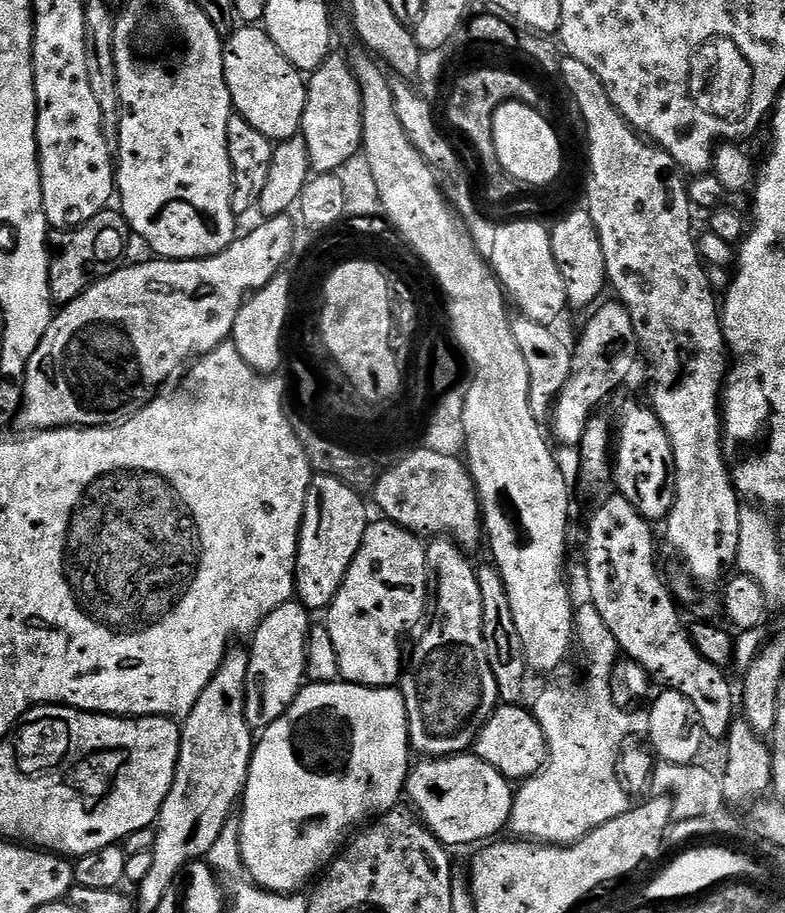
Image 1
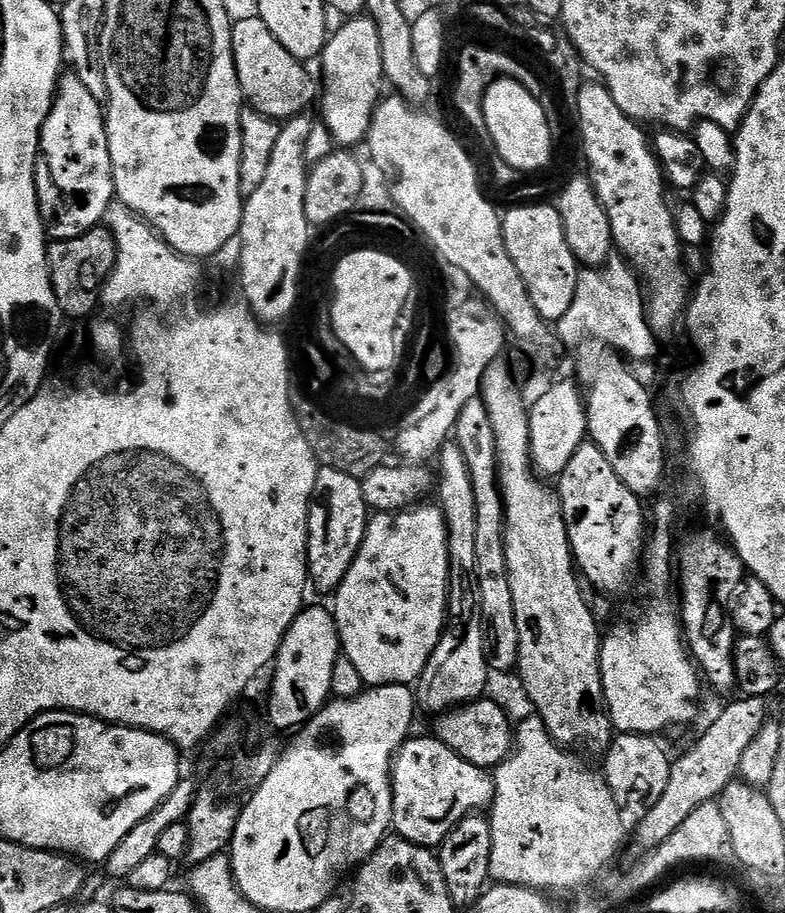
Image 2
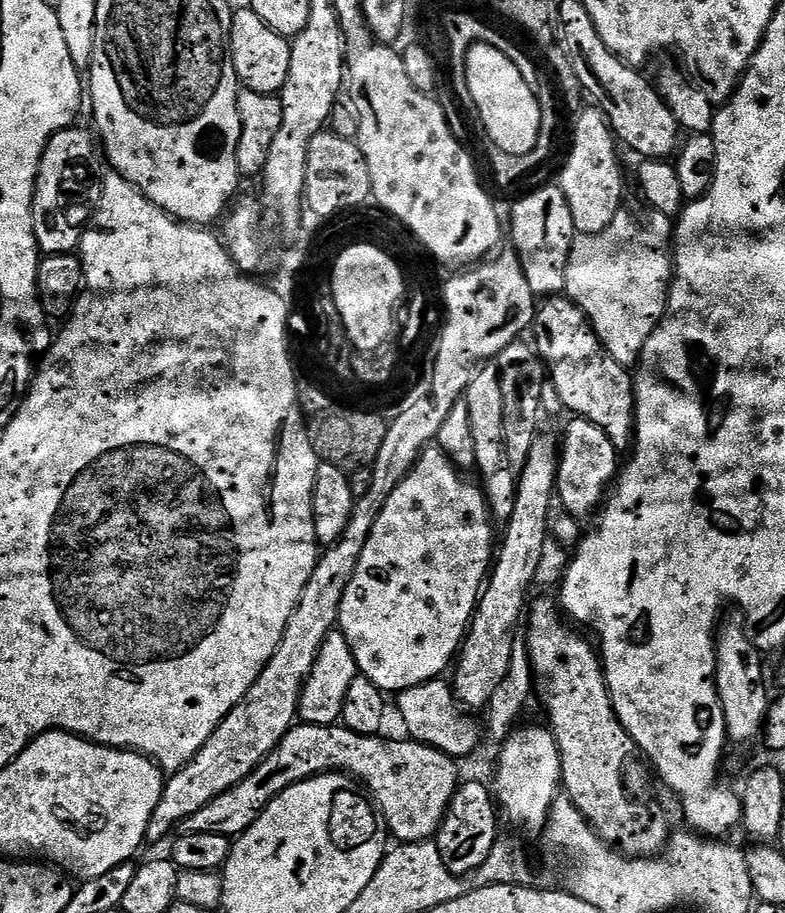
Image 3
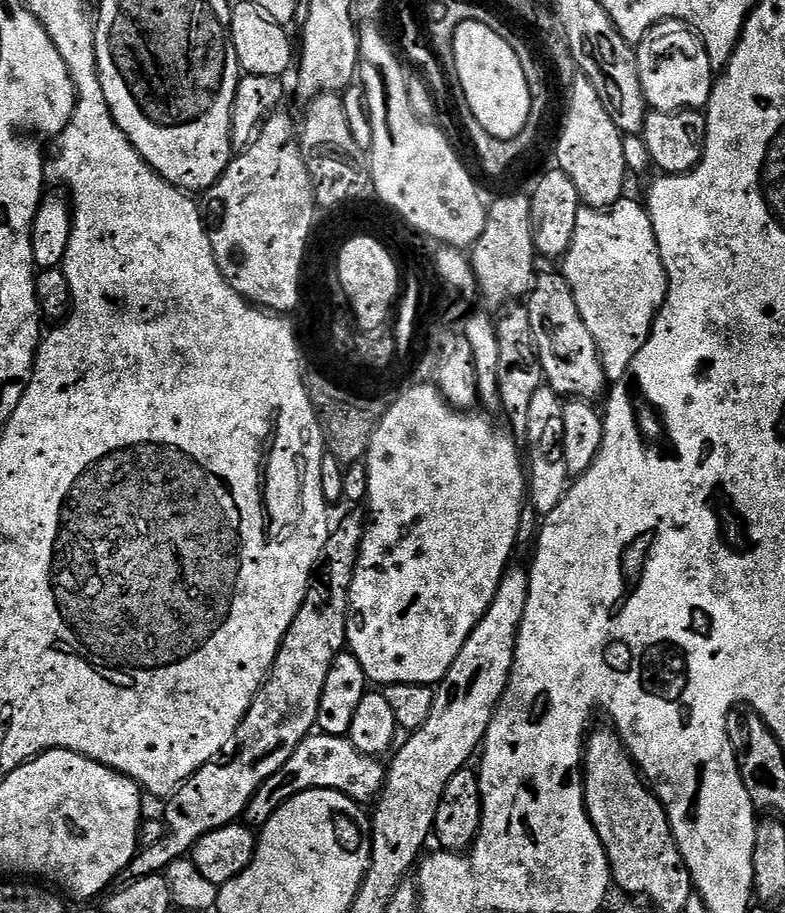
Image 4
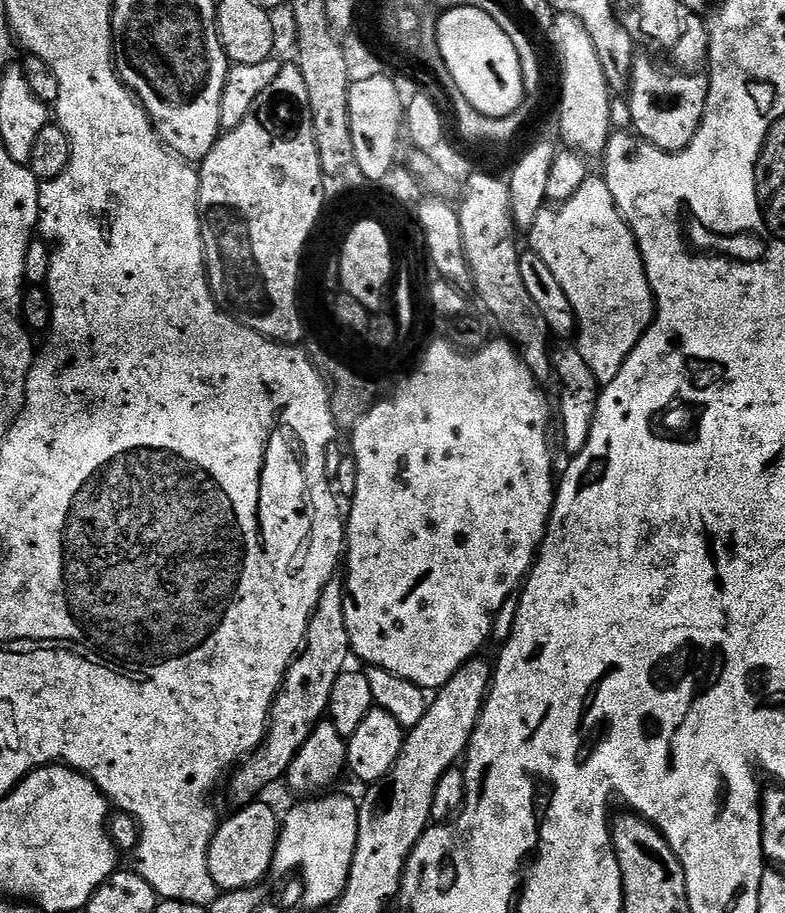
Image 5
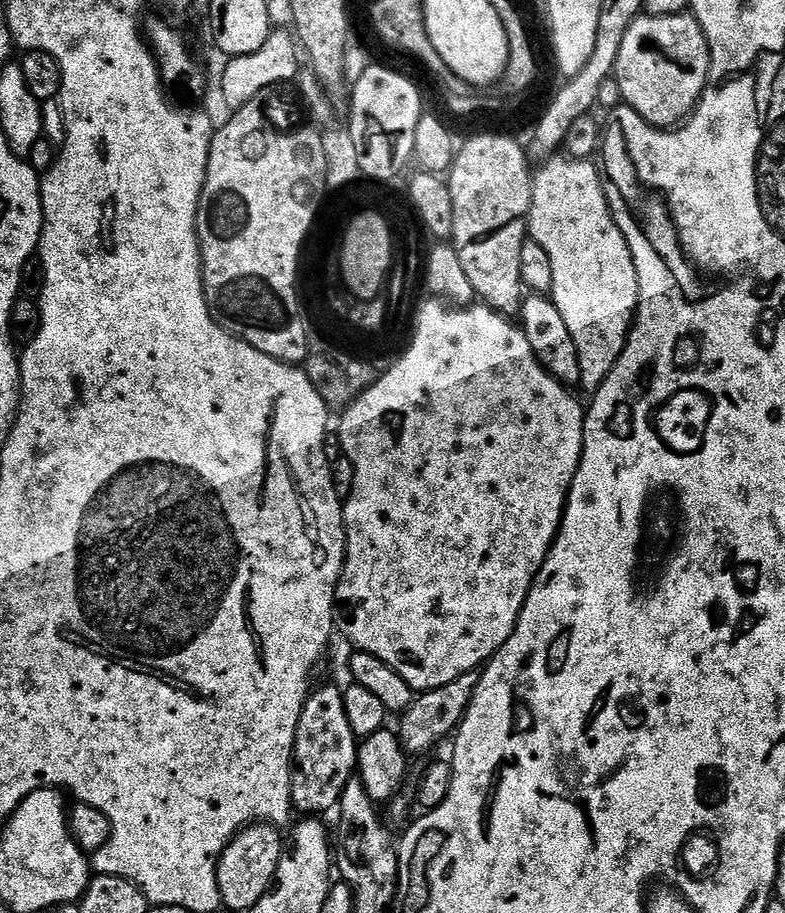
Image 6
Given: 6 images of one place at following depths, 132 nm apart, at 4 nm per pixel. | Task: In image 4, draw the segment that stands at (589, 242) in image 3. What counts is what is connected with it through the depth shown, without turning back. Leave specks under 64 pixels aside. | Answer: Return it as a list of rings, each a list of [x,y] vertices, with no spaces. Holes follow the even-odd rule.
[[[629,198],[620,199],[610,209],[581,207],[580,222],[574,226],[574,238],[566,255],[562,257],[562,274],[570,282],[574,302],[578,302],[578,314],[586,322],[586,330],[594,334],[594,342],[600,351],[600,361],[609,381],[622,380],[628,367],[634,362],[638,350],[646,346],[652,333],[660,307],[668,293],[668,275],[658,250],[658,238],[650,214],[643,203]]]

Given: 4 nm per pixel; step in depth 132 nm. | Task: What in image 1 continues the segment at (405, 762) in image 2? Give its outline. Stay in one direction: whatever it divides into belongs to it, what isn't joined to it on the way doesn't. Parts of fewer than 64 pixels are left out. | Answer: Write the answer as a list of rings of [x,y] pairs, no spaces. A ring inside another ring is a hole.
[[[475,754],[420,758],[417,761],[411,765],[406,781],[406,800],[413,804],[415,815],[445,848],[455,850],[467,844],[480,846],[499,837],[499,832],[508,828],[516,797],[514,784],[494,770],[490,762],[482,762],[482,758]]]

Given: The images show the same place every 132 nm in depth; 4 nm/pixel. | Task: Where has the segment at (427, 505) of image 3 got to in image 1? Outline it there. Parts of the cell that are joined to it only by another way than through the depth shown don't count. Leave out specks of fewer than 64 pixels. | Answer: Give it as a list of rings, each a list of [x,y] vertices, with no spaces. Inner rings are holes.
[[[385,518],[378,519],[369,523],[366,534],[362,538],[362,547],[358,550],[358,554],[354,558],[354,562],[350,566],[350,570],[346,574],[346,578],[342,582],[342,586],[338,590],[338,594],[334,598],[334,602],[326,609],[326,627],[330,638],[334,642],[334,650],[338,654],[338,666],[340,667],[340,680],[347,682],[353,686],[362,688],[375,688],[377,690],[388,690],[393,687],[401,679],[402,664],[400,668],[400,639],[404,636],[407,628],[412,628],[424,616],[424,607],[430,604],[430,573],[428,571],[427,547],[425,541],[413,532],[408,532],[402,526],[393,524]]]

